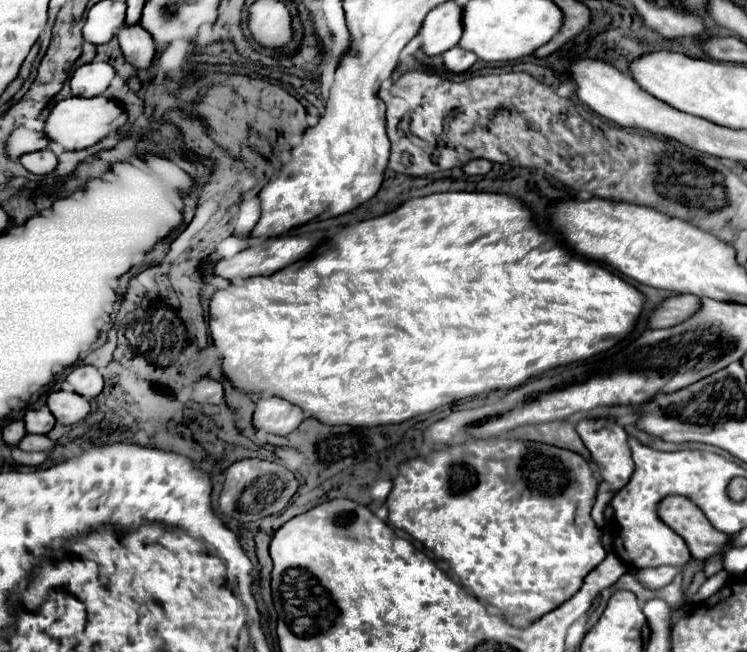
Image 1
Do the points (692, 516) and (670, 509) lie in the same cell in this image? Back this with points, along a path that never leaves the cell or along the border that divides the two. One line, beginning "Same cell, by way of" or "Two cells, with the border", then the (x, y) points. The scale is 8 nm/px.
Same cell, by way of (682, 514)

